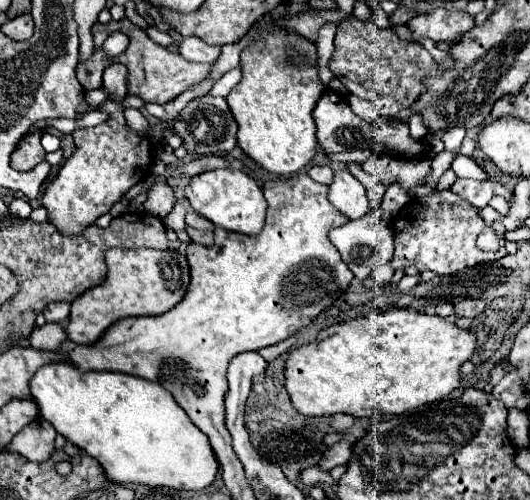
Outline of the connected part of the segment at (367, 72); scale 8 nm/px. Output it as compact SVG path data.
M355 17L339 23L335 33L335 51L327 67L349 93L371 101L381 117L393 117L401 109L413 105L423 91L423 77L437 73L437 63L425 47L401 41L391 29L379 29L373 21L359 21Z

